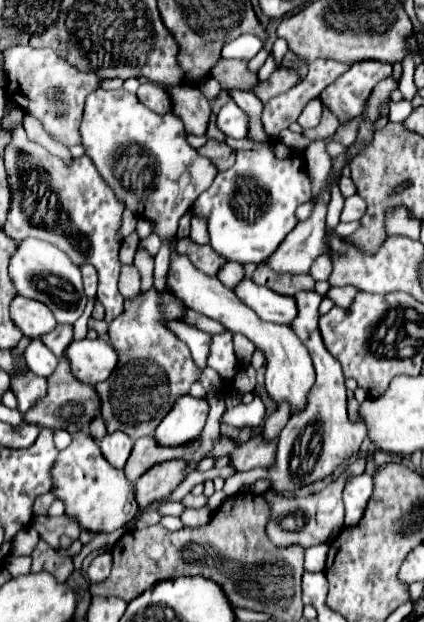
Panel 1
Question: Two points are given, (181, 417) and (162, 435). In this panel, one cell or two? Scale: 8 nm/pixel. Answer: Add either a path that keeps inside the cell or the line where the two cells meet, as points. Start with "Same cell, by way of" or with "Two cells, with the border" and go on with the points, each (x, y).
Same cell, by way of (176, 431)

